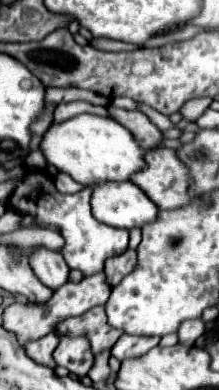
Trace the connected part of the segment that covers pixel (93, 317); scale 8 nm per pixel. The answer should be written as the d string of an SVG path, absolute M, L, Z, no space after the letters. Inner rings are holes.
M98 306L94 310L88 310L82 316L74 316L74 318L66 318L66 320L58 322L56 334L58 336L72 336L72 338L86 336L92 346L92 352L102 354L116 344L116 340L122 336L122 330L110 328L106 322L104 306Z

